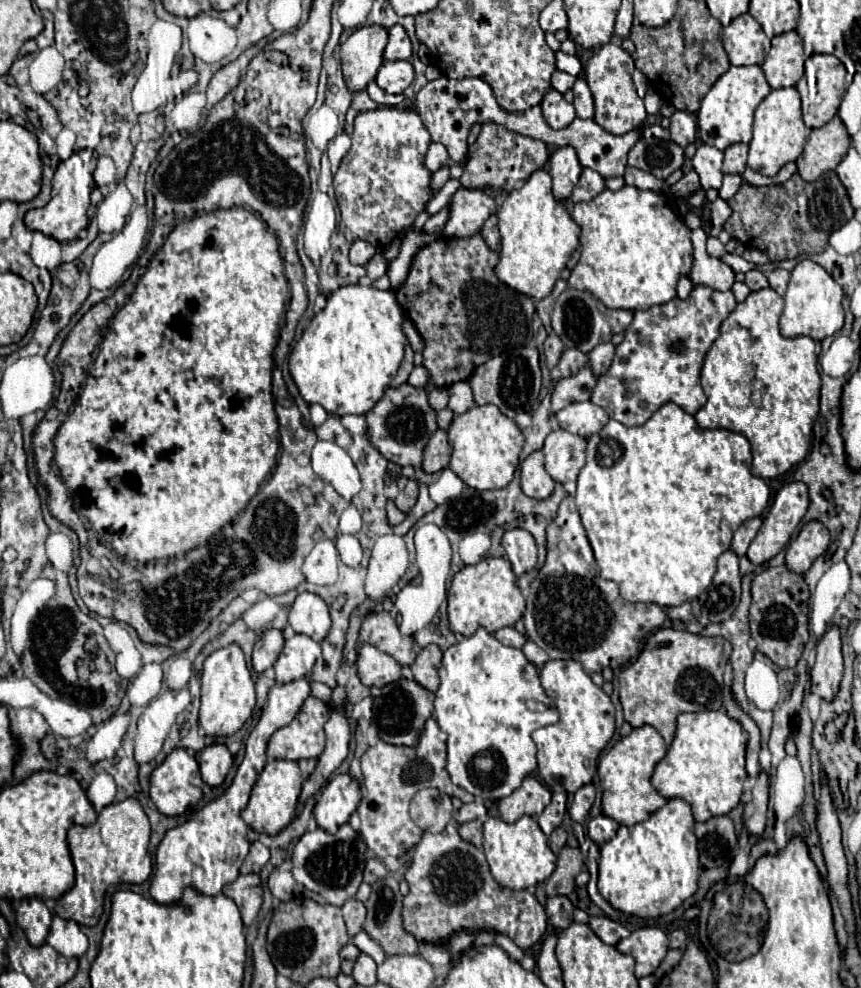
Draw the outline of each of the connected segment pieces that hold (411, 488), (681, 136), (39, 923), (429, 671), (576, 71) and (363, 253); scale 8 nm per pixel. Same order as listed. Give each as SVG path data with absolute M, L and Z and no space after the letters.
M397 476L397 486L399 486L399 496L395 498L395 504L401 512L407 514L417 502L417 482L413 478Z
M677 110L677 112L671 116L669 132L671 132L671 140L673 140L675 144L679 144L681 148L685 148L687 144L695 142L695 136L697 136L697 122L695 122L695 114Z
M27 898L21 900L17 908L17 924L25 930L29 944L41 946L47 938L49 926L51 926L53 914L39 898Z
M431 644L431 646L425 646L419 654L417 654L417 660L411 664L411 670L413 670L413 678L417 684L421 684L423 688L435 692L439 688L439 674L437 674L437 668L441 664L441 656L443 652L439 650L439 646Z
M561 50L555 52L555 58L557 58L557 68L559 70L567 72L573 76L579 76L583 71L583 65L576 55L563 54Z
M355 240L351 244L351 254L349 254L349 260L353 264L359 264L359 266L365 266L373 256L375 256L377 248L365 240Z

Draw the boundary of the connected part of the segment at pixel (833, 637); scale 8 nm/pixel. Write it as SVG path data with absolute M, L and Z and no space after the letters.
M831 626L817 642L817 658L811 668L811 692L823 700L833 700L843 676L841 634L837 626Z

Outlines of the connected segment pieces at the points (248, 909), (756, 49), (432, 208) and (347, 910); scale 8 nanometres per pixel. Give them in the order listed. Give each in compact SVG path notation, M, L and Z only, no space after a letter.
M239 874L231 884L223 888L223 894L237 904L243 924L251 926L263 904L263 884L259 874Z
M751 14L735 18L721 34L725 52L733 66L763 64L771 48L771 39L763 32Z
M450 179L447 181L445 186L439 190L437 194L433 196L429 204L426 207L426 211L430 216L439 212L446 204L451 200L452 195L457 191L461 186L459 180Z
M349 900L343 904L343 918L349 930L349 936L355 936L363 930L365 924L365 904L359 900Z

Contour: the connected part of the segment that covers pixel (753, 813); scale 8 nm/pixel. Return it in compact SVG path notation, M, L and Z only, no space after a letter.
M767 772L757 774L757 782L753 786L753 798L745 804L743 822L753 836L761 836L765 830L765 814L767 814L767 796L769 796L769 776Z

